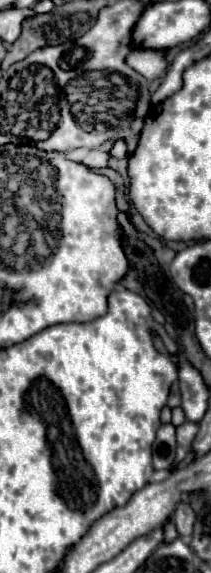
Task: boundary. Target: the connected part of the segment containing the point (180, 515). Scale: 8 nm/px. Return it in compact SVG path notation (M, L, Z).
M181 502L173 514L173 522L177 526L179 536L191 536L193 534L193 522L195 522L195 512L191 510L189 502Z

